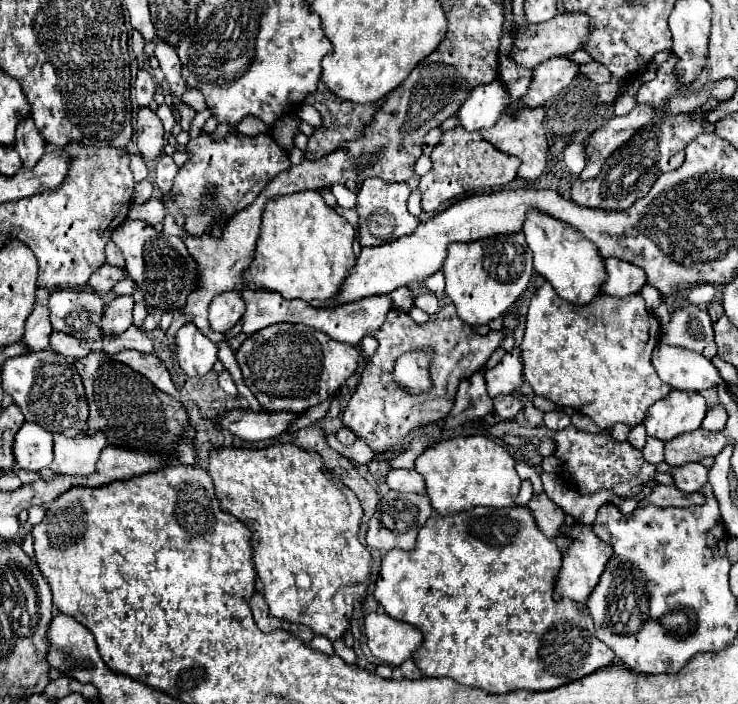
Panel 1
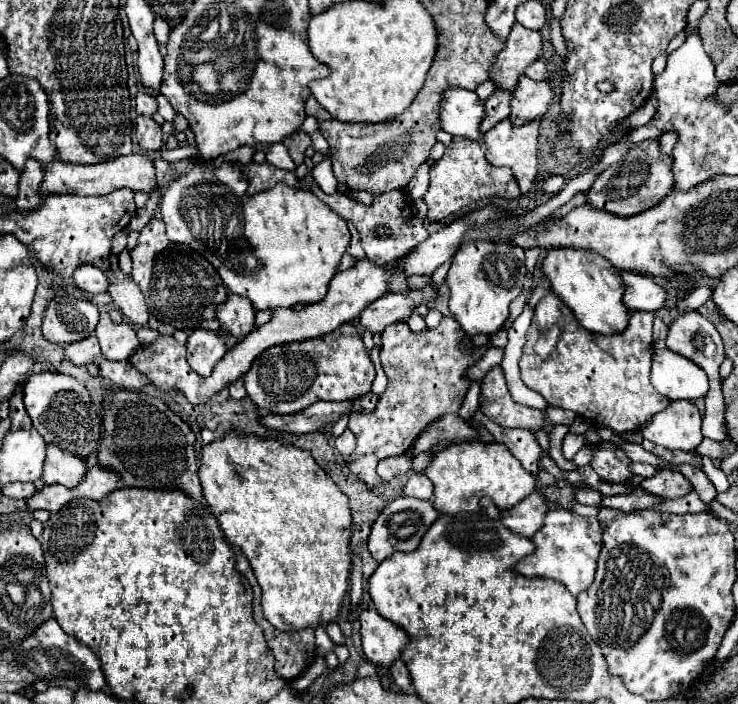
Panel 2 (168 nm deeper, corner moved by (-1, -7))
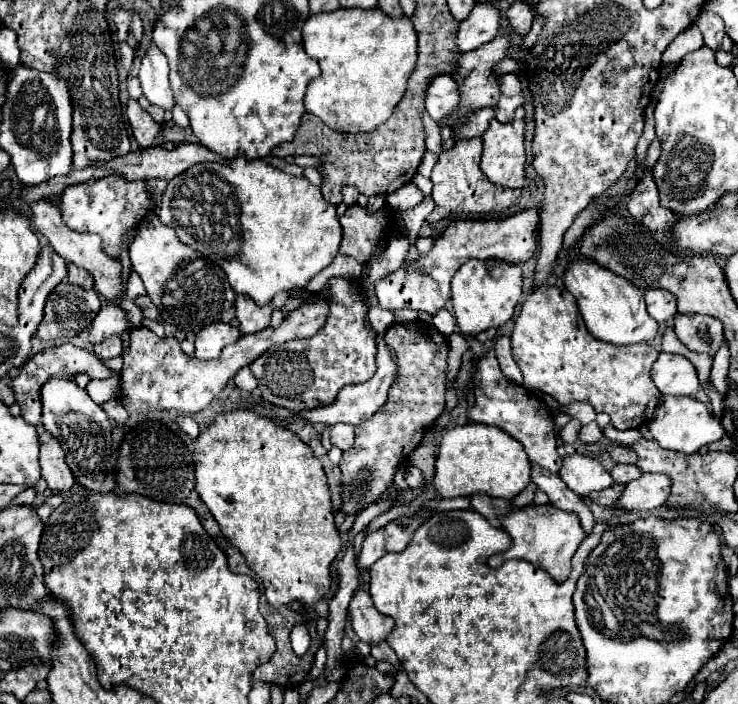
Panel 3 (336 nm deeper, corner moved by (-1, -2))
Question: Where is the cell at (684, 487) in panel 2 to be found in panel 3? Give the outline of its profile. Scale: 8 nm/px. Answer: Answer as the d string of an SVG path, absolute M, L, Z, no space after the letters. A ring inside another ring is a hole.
M641 475L639 479L625 485L623 495L615 501L613 507L623 511L651 511L663 505L667 491L667 475Z

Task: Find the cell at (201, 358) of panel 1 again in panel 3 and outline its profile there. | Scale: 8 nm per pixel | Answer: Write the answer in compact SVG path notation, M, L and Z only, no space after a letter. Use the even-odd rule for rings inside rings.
M215 323L205 329L201 329L195 337L195 357L197 359L217 359L221 355L221 349L225 345L235 343L241 337L241 331L237 327L231 327L227 323Z

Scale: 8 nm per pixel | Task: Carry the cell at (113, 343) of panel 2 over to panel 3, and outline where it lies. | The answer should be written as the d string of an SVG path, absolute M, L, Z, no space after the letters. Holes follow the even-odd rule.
M111 337L111 339L105 339L103 343L97 343L93 347L93 353L99 357L99 359L111 359L111 357L119 357L121 355L121 337Z

